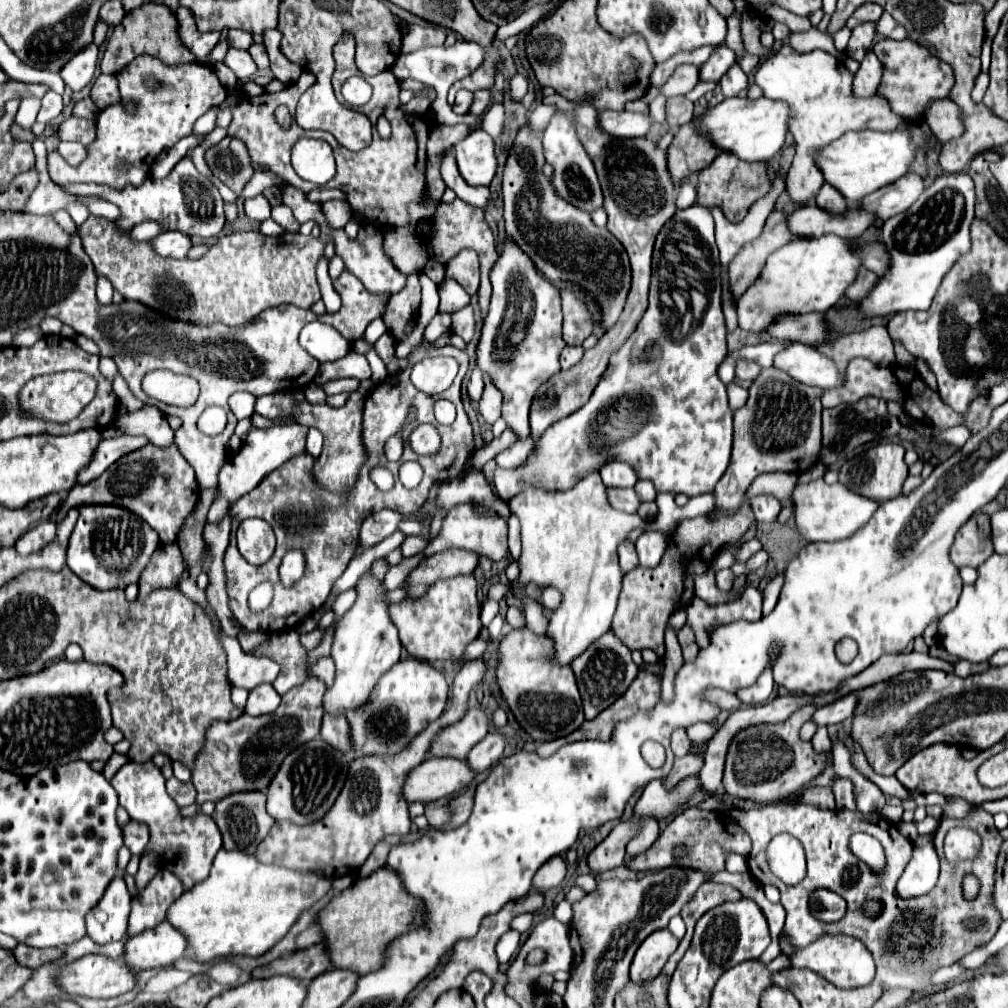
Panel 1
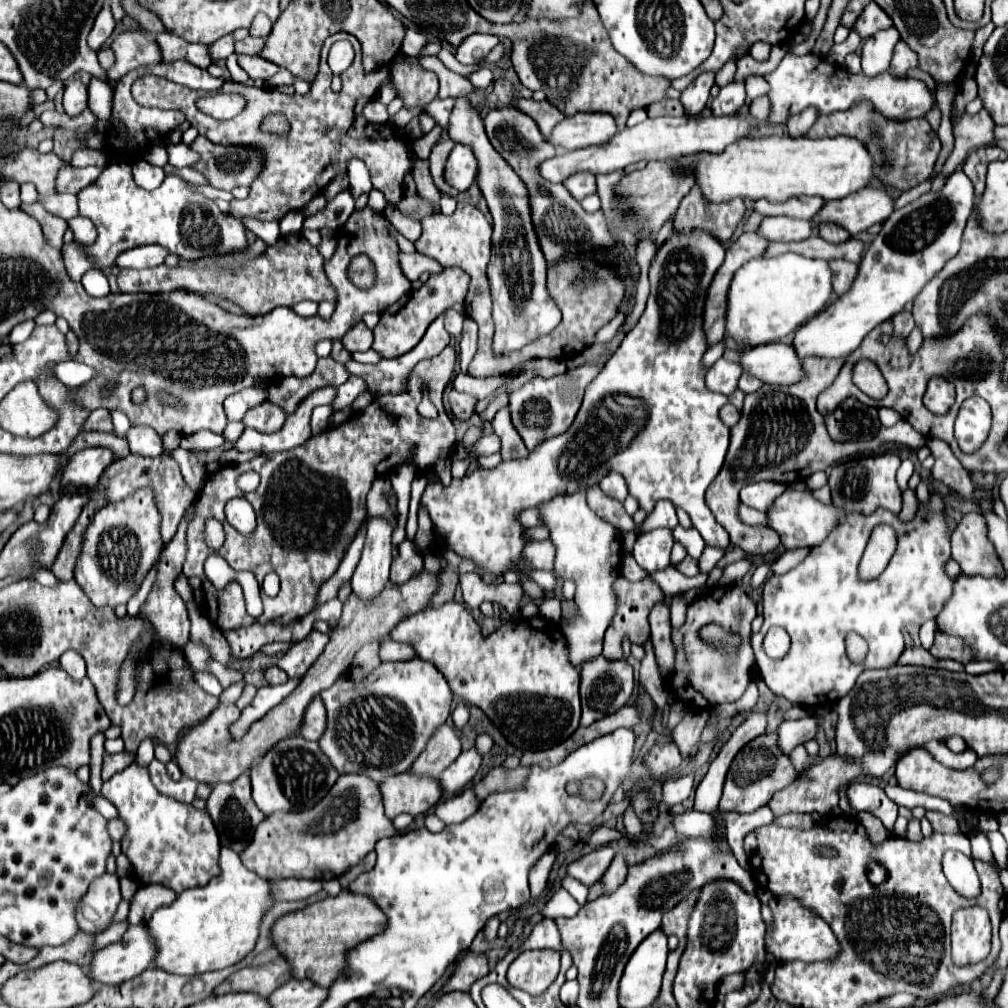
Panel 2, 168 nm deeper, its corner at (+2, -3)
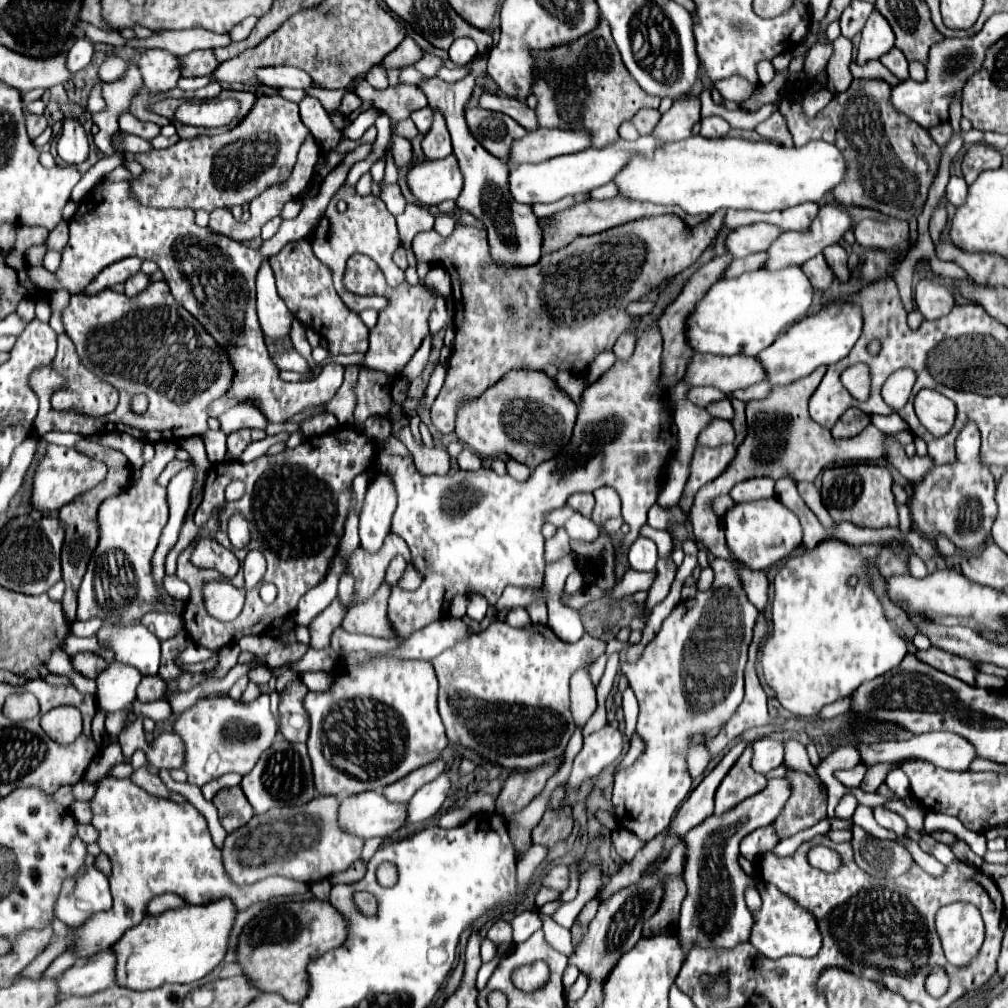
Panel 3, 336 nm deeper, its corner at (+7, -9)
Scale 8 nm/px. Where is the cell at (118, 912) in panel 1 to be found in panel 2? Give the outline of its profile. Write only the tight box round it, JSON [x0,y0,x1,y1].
[76,873,122,935]

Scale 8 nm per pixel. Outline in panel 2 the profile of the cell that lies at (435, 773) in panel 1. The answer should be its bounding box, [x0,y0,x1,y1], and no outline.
[378,773,442,819]

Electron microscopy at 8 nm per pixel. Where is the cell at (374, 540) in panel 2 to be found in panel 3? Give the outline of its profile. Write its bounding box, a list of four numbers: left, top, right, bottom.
[359,473,397,553]

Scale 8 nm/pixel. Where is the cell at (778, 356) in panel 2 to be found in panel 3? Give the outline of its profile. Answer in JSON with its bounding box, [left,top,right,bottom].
[683,353,767,395]

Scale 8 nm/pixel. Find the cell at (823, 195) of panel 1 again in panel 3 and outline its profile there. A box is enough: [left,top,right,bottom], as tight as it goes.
[823,245,849,281]

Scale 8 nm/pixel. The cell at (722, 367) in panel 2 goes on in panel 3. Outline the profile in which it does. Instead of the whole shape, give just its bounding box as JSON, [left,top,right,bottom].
[689,387,727,407]

